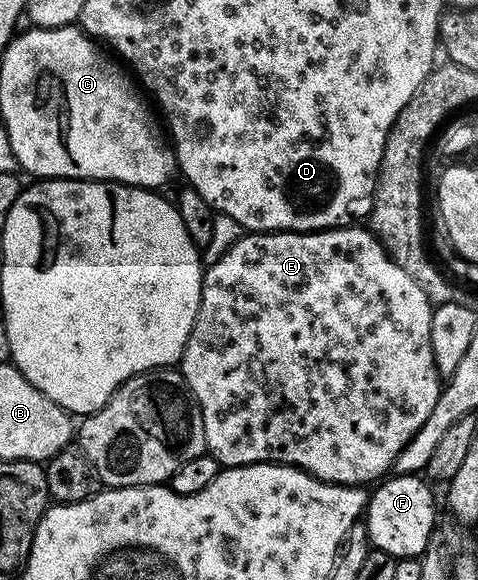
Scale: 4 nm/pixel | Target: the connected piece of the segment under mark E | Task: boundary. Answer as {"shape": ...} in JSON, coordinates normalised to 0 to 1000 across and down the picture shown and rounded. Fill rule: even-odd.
{"shape":[[[732,388],[686,398],[513,402],[473,429],[458,450],[427,462],[421,524],[387,607],[377,616],[374,638],[421,707],[435,783],[464,807],[515,805],[527,798],[594,798],[598,805],[626,805],[680,833],[715,833],[722,840],[772,836],[795,828],[808,817],[805,810],[812,814],[820,807],[831,783],[851,760],[860,760],[885,726],[902,719],[927,666],[902,602],[908,524],[889,510],[889,500],[814,445],[805,424],[778,397],[757,391]]]}

